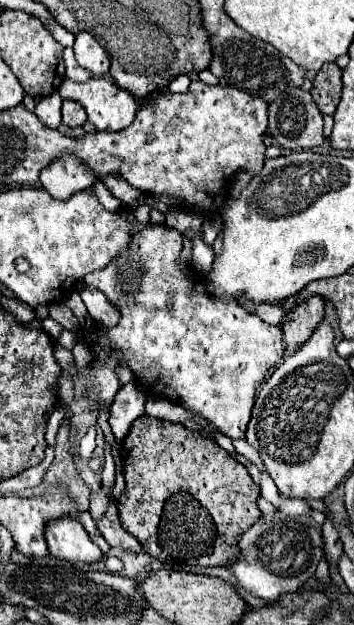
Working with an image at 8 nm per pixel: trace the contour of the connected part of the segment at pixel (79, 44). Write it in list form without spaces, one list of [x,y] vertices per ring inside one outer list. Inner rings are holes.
[[[89,32],[77,34],[73,50],[75,50],[75,58],[77,58],[79,66],[87,68],[93,76],[101,76],[109,70],[107,52],[103,50],[103,46]]]

